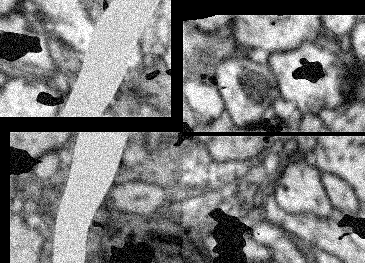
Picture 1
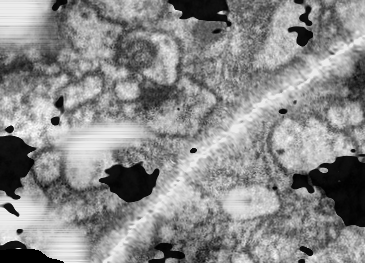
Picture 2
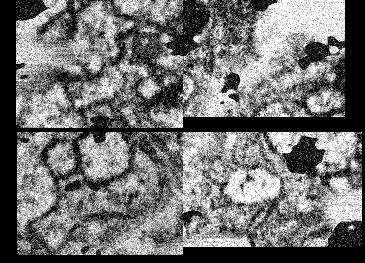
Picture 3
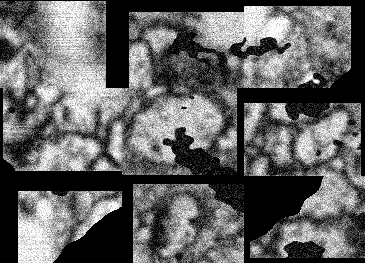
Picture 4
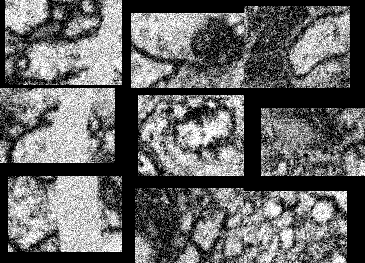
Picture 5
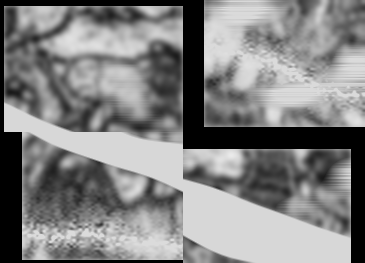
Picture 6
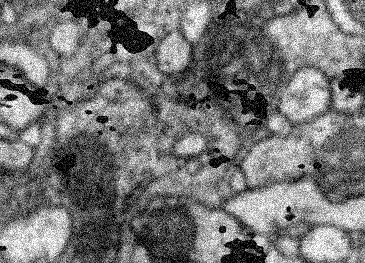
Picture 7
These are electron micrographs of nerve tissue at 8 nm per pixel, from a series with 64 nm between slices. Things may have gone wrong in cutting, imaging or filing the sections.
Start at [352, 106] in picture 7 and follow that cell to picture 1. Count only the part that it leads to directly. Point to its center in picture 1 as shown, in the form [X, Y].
[341, 194]

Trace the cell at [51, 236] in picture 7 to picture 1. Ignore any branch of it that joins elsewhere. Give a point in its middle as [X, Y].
[60, 5]

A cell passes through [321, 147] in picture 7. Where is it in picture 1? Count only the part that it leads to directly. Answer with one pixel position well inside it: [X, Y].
[310, 125]

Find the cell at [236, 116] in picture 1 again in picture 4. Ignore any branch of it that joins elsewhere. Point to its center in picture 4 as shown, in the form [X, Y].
[317, 143]

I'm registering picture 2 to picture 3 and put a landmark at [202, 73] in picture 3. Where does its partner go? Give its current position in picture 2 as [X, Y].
[223, 87]

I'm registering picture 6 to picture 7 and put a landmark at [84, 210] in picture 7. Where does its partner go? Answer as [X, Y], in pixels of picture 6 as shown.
[254, 174]

